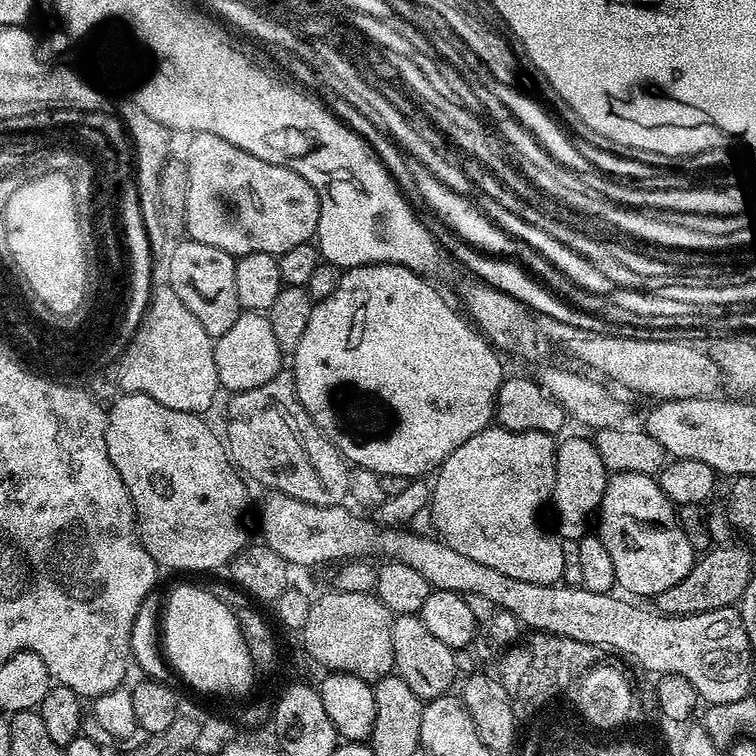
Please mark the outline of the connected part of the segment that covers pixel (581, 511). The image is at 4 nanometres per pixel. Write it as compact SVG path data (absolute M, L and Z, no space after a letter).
M572 436L569 440L560 440L556 445L556 473L550 497L551 507L556 507L556 516L560 519L558 532L564 540L578 540L589 535L591 526L597 519L602 502L602 494L608 485L610 473L591 439L583 440Z

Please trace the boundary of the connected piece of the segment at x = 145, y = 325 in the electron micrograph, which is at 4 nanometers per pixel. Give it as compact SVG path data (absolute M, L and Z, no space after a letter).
M163 282L151 289L144 316L119 355L116 370L121 393L146 394L146 398L154 398L154 402L162 402L170 410L207 413L218 393L214 337L202 330L202 322L186 310L182 298Z

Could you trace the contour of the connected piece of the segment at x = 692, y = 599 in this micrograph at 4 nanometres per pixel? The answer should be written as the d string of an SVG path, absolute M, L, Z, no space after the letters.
M724 544L705 551L693 563L682 582L662 590L654 598L654 608L661 616L693 616L719 608L733 607L743 597L749 582L754 578L752 556L740 544Z

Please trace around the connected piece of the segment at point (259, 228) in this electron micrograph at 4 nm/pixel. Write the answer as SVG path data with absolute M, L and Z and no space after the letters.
M198 132L189 140L192 141L188 144L188 177L186 177L186 183L191 187L191 191L187 198L189 218L186 219L185 226L187 228L187 235L191 239L198 242L206 242L206 246L218 246L218 250L226 250L226 254L237 258L251 252L265 252L278 258L283 252L290 250L290 246L309 243L315 237L316 217L318 215L316 191L312 189L310 182L306 182L306 178L302 178L297 172L290 170L286 166L278 166L274 162L266 162L262 158L254 158L254 154L250 154L230 142L226 142L226 138L218 138L218 134Z

